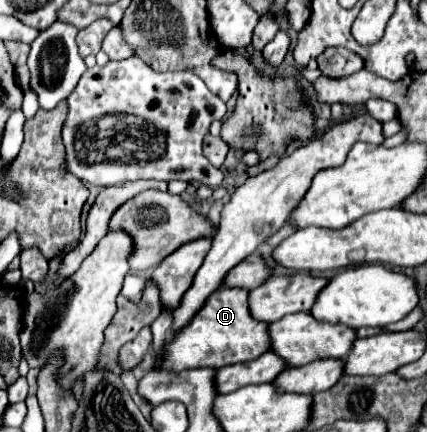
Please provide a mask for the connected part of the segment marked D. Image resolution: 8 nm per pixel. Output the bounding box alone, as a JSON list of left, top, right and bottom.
[161,288,271,372]

